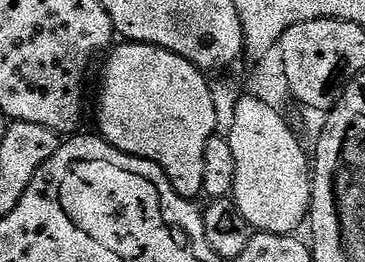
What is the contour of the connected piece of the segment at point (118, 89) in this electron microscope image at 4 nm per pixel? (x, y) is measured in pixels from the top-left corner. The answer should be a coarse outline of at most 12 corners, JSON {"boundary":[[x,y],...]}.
{"boundary":[[165,48],[107,53],[99,135],[199,197],[209,77]]}

